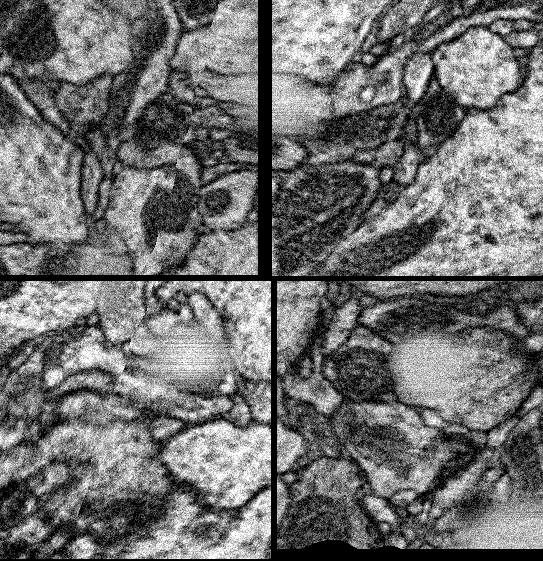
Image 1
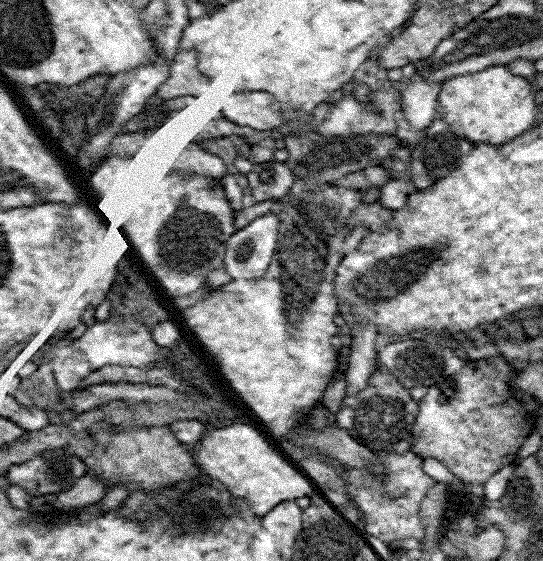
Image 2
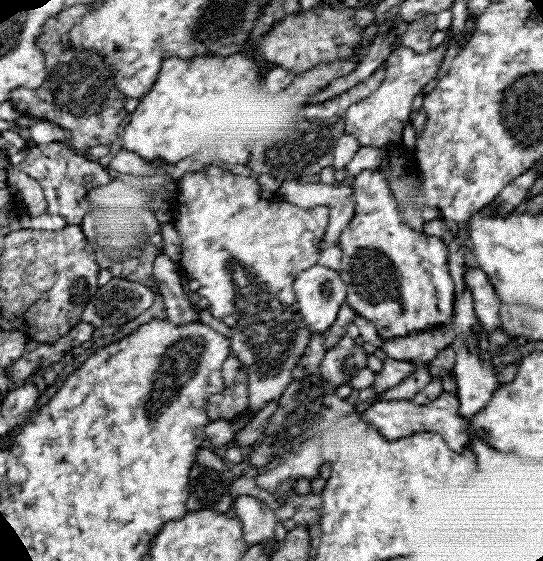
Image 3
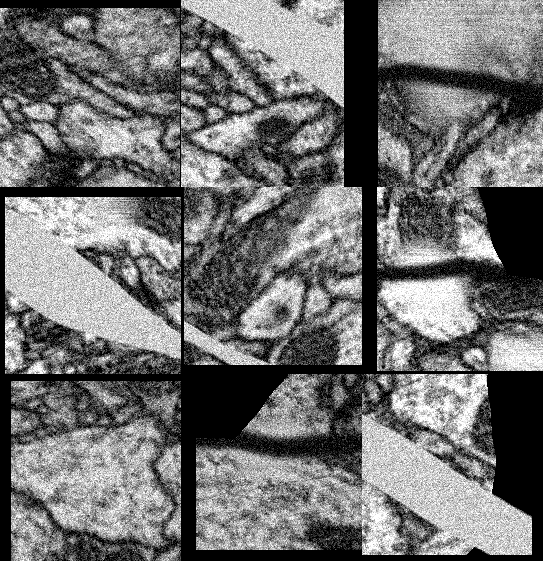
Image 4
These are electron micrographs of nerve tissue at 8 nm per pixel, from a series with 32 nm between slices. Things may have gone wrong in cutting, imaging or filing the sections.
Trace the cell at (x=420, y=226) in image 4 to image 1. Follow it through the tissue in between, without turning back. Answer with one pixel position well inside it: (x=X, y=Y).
(x=323, y=522)

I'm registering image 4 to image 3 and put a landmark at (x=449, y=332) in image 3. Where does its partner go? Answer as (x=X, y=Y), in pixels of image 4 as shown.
(x=268, y=99)

